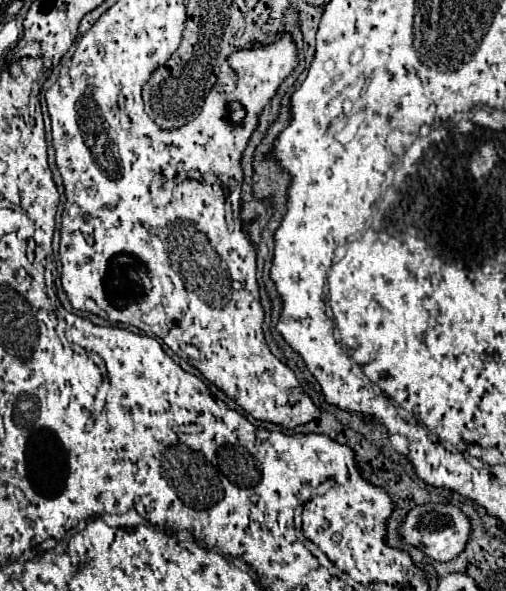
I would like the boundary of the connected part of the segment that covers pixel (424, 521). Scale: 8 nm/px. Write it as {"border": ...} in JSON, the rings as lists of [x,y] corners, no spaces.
{"border":[[[426,503],[410,509],[404,519],[398,523],[398,533],[404,543],[418,547],[428,559],[434,561],[450,561],[462,549],[466,547],[468,533],[470,533],[470,521],[468,517],[454,505],[442,505],[442,503]]]}

